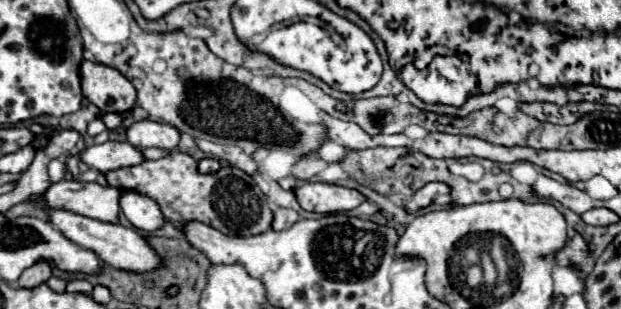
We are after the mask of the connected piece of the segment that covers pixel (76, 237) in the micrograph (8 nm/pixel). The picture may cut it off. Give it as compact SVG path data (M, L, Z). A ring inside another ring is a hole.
M44 209L50 215L52 225L72 243L76 243L82 249L94 251L104 263L108 263L114 269L144 273L144 269L154 269L160 265L160 257L150 249L150 245L144 241L144 237L136 229L128 229L124 225L104 223L98 219L90 219L78 213L68 213L62 209Z

